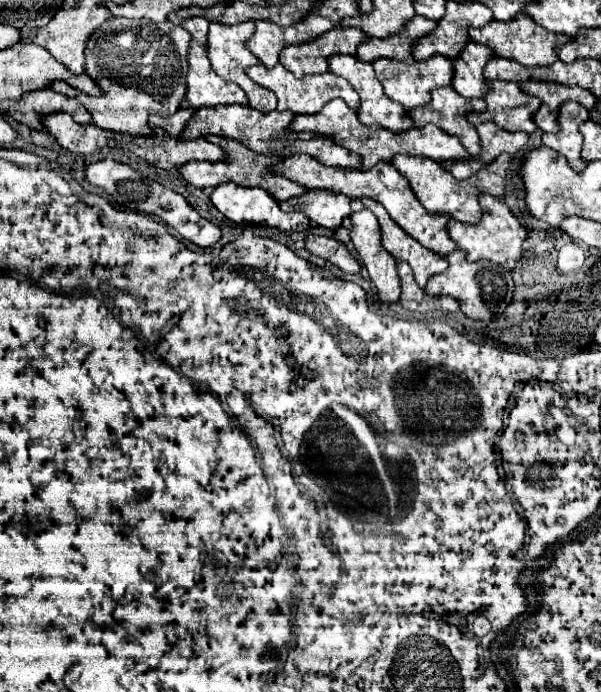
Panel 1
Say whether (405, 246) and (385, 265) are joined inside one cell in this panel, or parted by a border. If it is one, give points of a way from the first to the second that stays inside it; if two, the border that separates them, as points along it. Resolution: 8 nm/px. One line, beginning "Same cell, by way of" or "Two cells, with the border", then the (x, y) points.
Two cells, with the border (365, 208), (370, 209), (376, 216), (379, 223), (379, 240), (382, 247), (397, 262)

